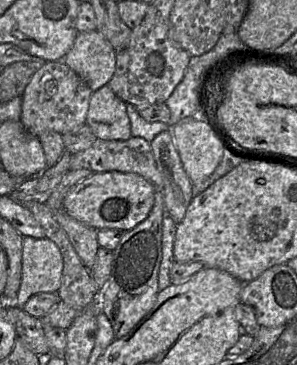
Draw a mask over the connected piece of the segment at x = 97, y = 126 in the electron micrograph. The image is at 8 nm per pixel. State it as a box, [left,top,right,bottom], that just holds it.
[86,84,132,140]

